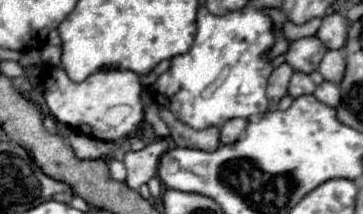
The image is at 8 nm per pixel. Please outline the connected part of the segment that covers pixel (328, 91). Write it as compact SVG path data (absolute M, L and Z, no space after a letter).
M323 82L317 86L317 92L315 92L317 100L327 104L327 106L333 106L337 108L339 102L341 102L341 96L339 96L339 86L337 84L331 84L331 82Z

